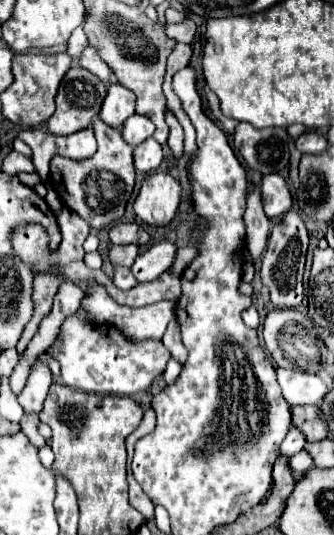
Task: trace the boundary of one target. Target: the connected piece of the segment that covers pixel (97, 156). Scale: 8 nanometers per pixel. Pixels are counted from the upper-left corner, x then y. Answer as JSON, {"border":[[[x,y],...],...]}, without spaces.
{"border":[[[99,118],[93,122],[97,136],[97,152],[87,160],[69,160],[63,156],[51,158],[51,182],[61,194],[61,202],[89,222],[91,228],[103,228],[123,218],[127,200],[135,184],[135,166],[133,166],[133,148],[123,140],[121,132],[107,126]]]}

